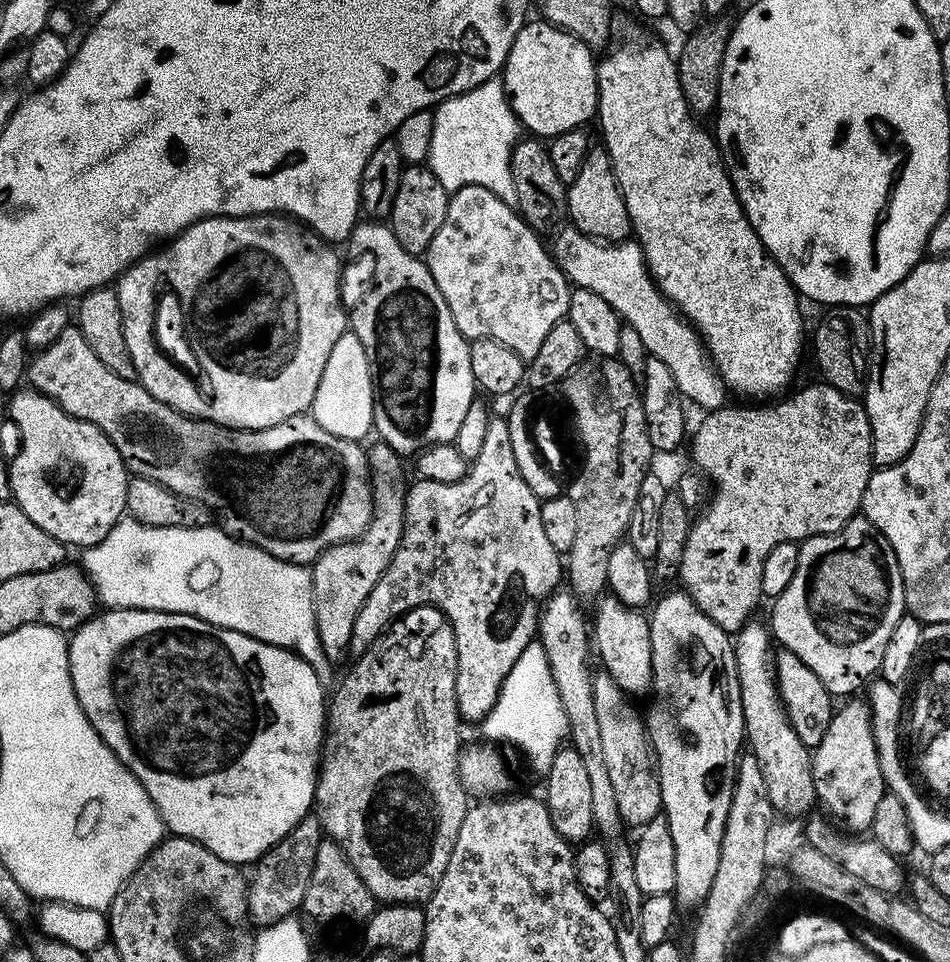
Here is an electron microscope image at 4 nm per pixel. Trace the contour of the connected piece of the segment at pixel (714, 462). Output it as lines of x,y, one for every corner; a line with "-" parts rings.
817,382
817,384
808,384
805,386
801,392
796,392
793,396
785,395
783,399
784,401
781,404
772,404
769,408
731,408
731,406
725,406
723,408
714,408
711,409
707,413
708,416
705,418
704,421
701,422
700,425
696,428
696,433
691,433
690,436
690,444
692,440
692,460
694,463
697,464
698,467
701,468
699,471
703,473
705,477
706,475
709,476
710,479
716,483
716,493
712,496
712,501
708,504
708,509
704,512
704,517
701,520
696,520
692,524
692,529
688,532
688,537
684,540
684,549
680,552
680,580
683,587
686,589
689,596
692,597
693,600
696,601
696,605
701,608
704,613
707,614
709,618
714,621
718,627
721,628
726,633
735,634
740,631
741,628
744,627
745,624
749,623
750,617
748,616
751,614
752,611
756,608
756,603
759,600
762,600
762,562
766,562
766,554
770,554
770,550
774,546
778,546
782,542
786,542
787,540
791,540
793,542
803,542
808,540
812,536
825,536
826,534
830,534
831,532
836,532
838,529
842,527
842,525
851,520
853,516
857,515
861,511
860,503
862,502
862,498
864,497
864,491
866,490
866,486
870,482
870,478
872,477
874,471
874,465
872,463
872,431
870,430
870,422
868,421
868,415
866,414
866,410
864,409
863,403
859,399
847,396
845,392
842,390
838,390
834,387
833,384
825,384
823,382

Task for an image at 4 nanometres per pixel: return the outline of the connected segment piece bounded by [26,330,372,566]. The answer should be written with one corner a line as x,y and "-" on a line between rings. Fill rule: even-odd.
72,330
63,332
48,348
39,349
38,354
31,357
30,363
26,369
27,383
32,383
29,385
31,385
35,391
40,392
43,396
48,396
59,408
66,410
66,414
70,414
74,418
85,420
94,426
98,426
98,430
102,430
102,434
106,434
106,438
110,438
110,442
114,442
118,454
123,458
124,465
126,465
132,476
140,476
143,480
152,480
156,484
170,489
175,496
180,497
181,501
189,502
188,500
193,500
196,504
205,504
205,506
220,519
221,526
232,535
232,538
239,538
249,545
261,548
263,552
269,552
270,555
276,557
278,560
308,566
318,559
321,552
323,552
329,544
347,544
349,540
358,540
363,536
365,530
368,529
368,525
371,524
372,481
368,475
368,455
365,449
363,447
360,449
361,445
357,443
357,441
337,438
334,434
322,430
322,426
318,426
318,422
311,414
301,414
281,424
270,426
269,428
250,428
247,430
242,428
225,428
223,424
212,424
209,420
198,420
190,416
184,416
178,410
174,410
170,406
158,402
158,398
154,398
154,394
150,394
136,380
122,378
118,374
114,374
114,370
110,370
110,366
106,366
106,362
95,358
87,358
88,360
84,360
83,355
85,356
85,353
82,351
81,337
-
316,464
320,464
321,502
324,504
330,503
332,495
336,492
337,502
340,504
348,504
348,512
344,512
342,505
336,504
332,508
332,513
328,516
328,508
326,505
308,504
312,500
311,480
316,476

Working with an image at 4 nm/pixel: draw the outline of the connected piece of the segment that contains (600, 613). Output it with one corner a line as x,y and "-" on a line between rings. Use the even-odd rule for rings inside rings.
608,594
599,601
596,621
591,621
590,632
594,637
594,652
600,655
603,671
607,672
623,692
637,698
652,687
652,643
650,620
643,611
627,608
615,596
-
604,600
604,601
603,601
-
644,615
644,616
643,616

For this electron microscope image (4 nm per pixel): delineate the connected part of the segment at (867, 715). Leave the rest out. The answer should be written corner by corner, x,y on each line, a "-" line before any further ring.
852,698
835,709
832,713
832,720
826,734
822,735
822,740
818,742
812,752
812,777
816,787
817,801
825,804
838,819
844,820
844,824
849,833
864,834
871,829
872,819
875,811
878,810
878,802
886,794
885,780
882,766
879,760
879,750
876,748
875,734
872,730
872,713
869,705
860,698

